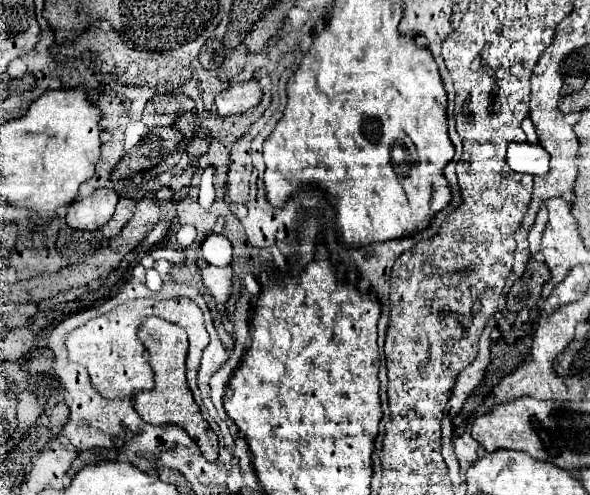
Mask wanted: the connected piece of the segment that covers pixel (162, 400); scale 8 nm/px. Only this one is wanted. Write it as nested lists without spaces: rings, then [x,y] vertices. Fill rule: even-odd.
[[[146,316],[146,318],[142,318],[142,324],[138,328],[138,338],[142,340],[142,344],[146,346],[148,356],[150,356],[150,366],[154,370],[154,388],[138,390],[132,396],[136,412],[148,424],[162,426],[162,424],[174,422],[174,424],[182,426],[188,432],[188,436],[196,440],[204,458],[214,462],[218,458],[218,436],[214,434],[214,430],[208,426],[208,422],[200,414],[200,408],[194,402],[192,392],[186,384],[186,368],[184,368],[186,350],[188,350],[186,332],[182,328],[178,328],[174,322],[168,322],[168,320],[156,318],[156,316]]]

